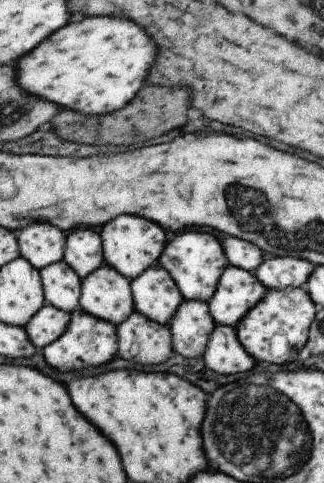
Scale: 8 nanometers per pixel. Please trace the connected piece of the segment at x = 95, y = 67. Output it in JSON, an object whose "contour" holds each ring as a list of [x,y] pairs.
{"contour":[[[108,16],[86,17],[86,19],[80,19],[78,23],[70,21],[68,25],[64,25],[64,29],[60,29],[58,33],[52,33],[48,41],[36,45],[32,53],[24,55],[18,61],[16,81],[24,91],[44,99],[45,102],[52,102],[60,109],[85,116],[105,116],[119,111],[134,99],[139,89],[146,84],[148,72],[155,63],[156,56],[159,56],[159,50],[154,40],[144,33],[136,22],[128,21],[128,18]]]}

